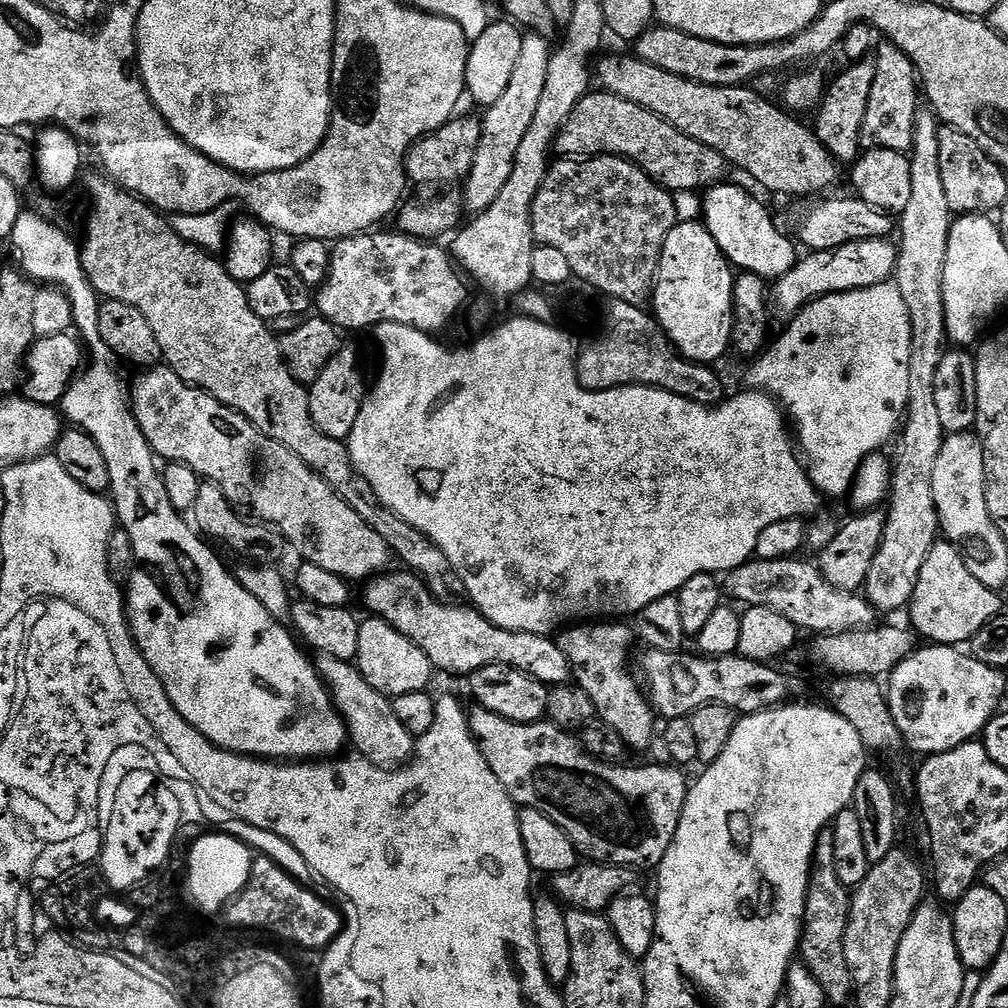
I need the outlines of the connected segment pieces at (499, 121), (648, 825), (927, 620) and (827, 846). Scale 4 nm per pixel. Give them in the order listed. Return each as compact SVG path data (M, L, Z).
M528 32L522 35L522 50L518 50L518 62L514 62L514 74L502 90L498 102L487 105L482 116L482 142L478 142L478 154L467 180L463 181L462 199L469 213L485 212L502 194L502 186L510 182L510 170L514 170L514 158L526 130L530 130L530 121L538 111L538 102L542 99L542 90L546 87L546 70L550 70L550 58L554 51L549 37L539 32Z
M479 706L473 709L468 712L472 737L480 745L480 753L486 758L490 770L494 770L498 782L502 782L515 804L520 808L538 810L558 822L576 844L579 855L589 861L619 864L633 870L655 869L660 865L666 850L670 850L670 842L674 842L690 787L690 780L680 773L683 771L679 767L648 764L645 768L620 768L624 766L594 759L584 751L575 735L551 722L519 724Z
M937 542L926 554L926 562L922 562L912 602L906 612L912 615L911 627L928 639L925 641L936 646L964 646L988 620L1001 615L1000 595L999 591L982 586L982 582L966 570L964 553L956 545Z
M821 835L820 841L812 855L812 873L808 879L808 897L804 911L804 931L800 937L799 955L802 962L818 978L822 990L826 994L829 1005L844 1004L853 999L854 985L850 966L846 962L846 926L852 898L850 890L838 878L838 870L834 866L834 850L831 835Z

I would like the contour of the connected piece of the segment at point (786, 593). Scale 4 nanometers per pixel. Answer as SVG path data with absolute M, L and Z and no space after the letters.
M750 559L723 577L723 591L727 595L729 592L740 606L774 610L790 618L798 630L804 631L805 628L811 634L853 632L859 628L873 627L877 623L878 613L867 598L830 586L815 563L807 564L800 559Z

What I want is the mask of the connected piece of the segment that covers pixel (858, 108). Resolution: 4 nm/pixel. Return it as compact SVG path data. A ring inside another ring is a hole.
M870 52L862 59L851 63L833 83L825 89L824 99L815 111L816 124L814 131L816 136L826 146L826 150L834 158L841 161L852 162L861 155L860 140L863 139L863 129L866 110L869 108L870 89L877 77L877 58Z

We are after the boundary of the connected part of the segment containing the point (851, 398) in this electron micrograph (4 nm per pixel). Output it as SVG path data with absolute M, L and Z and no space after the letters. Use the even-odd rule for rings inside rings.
M889 282L886 284L879 284L878 286L863 288L862 290L850 290L849 292L839 292L838 294L829 294L829 296L822 296L814 303L808 304L806 307L804 307L801 312L795 313L795 315L793 315L789 320L792 321L789 322L788 329L786 329L785 332L777 338L777 340L775 337L774 343L771 345L771 347L761 352L759 356L755 357L755 359L753 359L751 363L749 363L752 365L749 366L748 373L746 373L744 376L745 382L748 383L745 385L747 385L749 389L768 393L769 396L775 398L782 405L787 419L790 421L791 427L794 429L794 436L795 439L798 441L799 451L802 453L803 459L806 461L806 471L808 473L808 477L812 480L812 485L814 485L816 489L825 497L840 496L843 494L843 492L845 495L845 493L847 493L849 489L851 489L854 483L855 474L860 468L860 464L862 463L862 461L865 460L867 456L879 453L881 449L883 449L880 447L882 447L883 444L886 443L892 435L894 435L893 437L897 435L898 429L901 427L902 421L905 419L908 410L908 395L910 394L910 310L906 310L906 301L902 298L902 290L898 290L898 286L896 285L896 283Z

